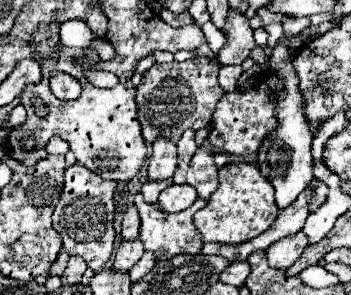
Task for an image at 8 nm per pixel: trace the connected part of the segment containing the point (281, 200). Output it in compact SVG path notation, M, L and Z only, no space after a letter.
M290 17L290 19L282 19L282 31L284 31L284 41L280 41L276 47L274 47L274 53L272 53L272 71L280 75L280 79L284 81L284 89L282 89L282 95L276 97L276 121L278 121L278 127L274 131L270 131L264 141L260 143L260 149L258 149L258 167L262 171L262 175L268 177L268 181L274 185L276 189L276 205L280 209L286 209L304 189L306 185L310 183L310 179L314 179L312 175L312 155L310 155L310 143L312 143L312 129L310 129L310 123L306 119L306 113L304 113L304 97L300 93L300 81L298 81L298 75L292 67L292 59L290 59L290 51L288 51L288 39L296 37L302 29L306 29L310 25L310 19L308 17Z

